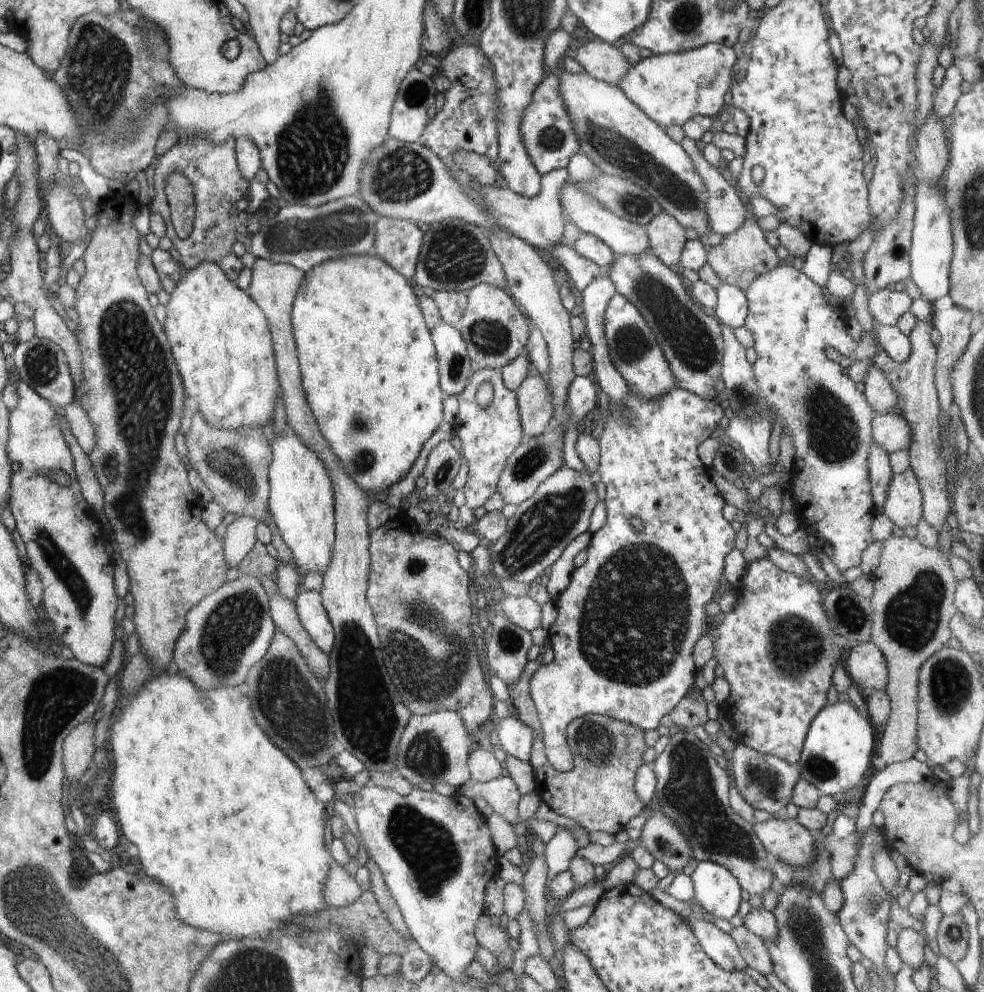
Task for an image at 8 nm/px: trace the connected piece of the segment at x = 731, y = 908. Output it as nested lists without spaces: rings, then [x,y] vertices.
[[[699,862],[692,872],[695,898],[705,914],[730,920],[738,915],[742,888],[736,876],[716,862]]]

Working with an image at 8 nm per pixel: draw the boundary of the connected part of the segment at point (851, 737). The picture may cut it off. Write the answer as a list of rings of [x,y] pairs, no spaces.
[[[850,702],[825,704],[810,722],[799,762],[799,776],[810,782],[820,795],[838,797],[856,790],[868,770],[874,752],[875,726]]]

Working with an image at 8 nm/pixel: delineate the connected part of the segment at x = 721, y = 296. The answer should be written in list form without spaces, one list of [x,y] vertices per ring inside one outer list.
[[[722,281],[715,290],[718,304],[711,314],[732,329],[744,327],[748,315],[745,292]]]

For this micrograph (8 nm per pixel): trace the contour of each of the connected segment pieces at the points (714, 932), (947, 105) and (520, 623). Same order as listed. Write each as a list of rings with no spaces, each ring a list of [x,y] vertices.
[[[653,889],[649,894],[662,906],[676,912],[680,920],[690,926],[696,942],[700,944],[704,953],[712,958],[712,962],[716,962],[722,970],[727,972],[744,972],[746,962],[742,960],[730,934],[719,930],[706,917],[700,918],[692,910],[690,903],[676,900],[659,889]]]
[[[952,63],[951,66],[946,68],[946,77],[944,78],[944,82],[942,82],[942,86],[936,90],[933,96],[932,112],[940,120],[951,115],[956,105],[956,100],[963,94],[960,90],[962,82],[965,81],[962,78],[962,74],[960,74],[960,70],[956,70],[954,63]]]
[[[505,595],[498,609],[512,624],[528,633],[541,627],[541,606],[528,595],[522,597]]]

